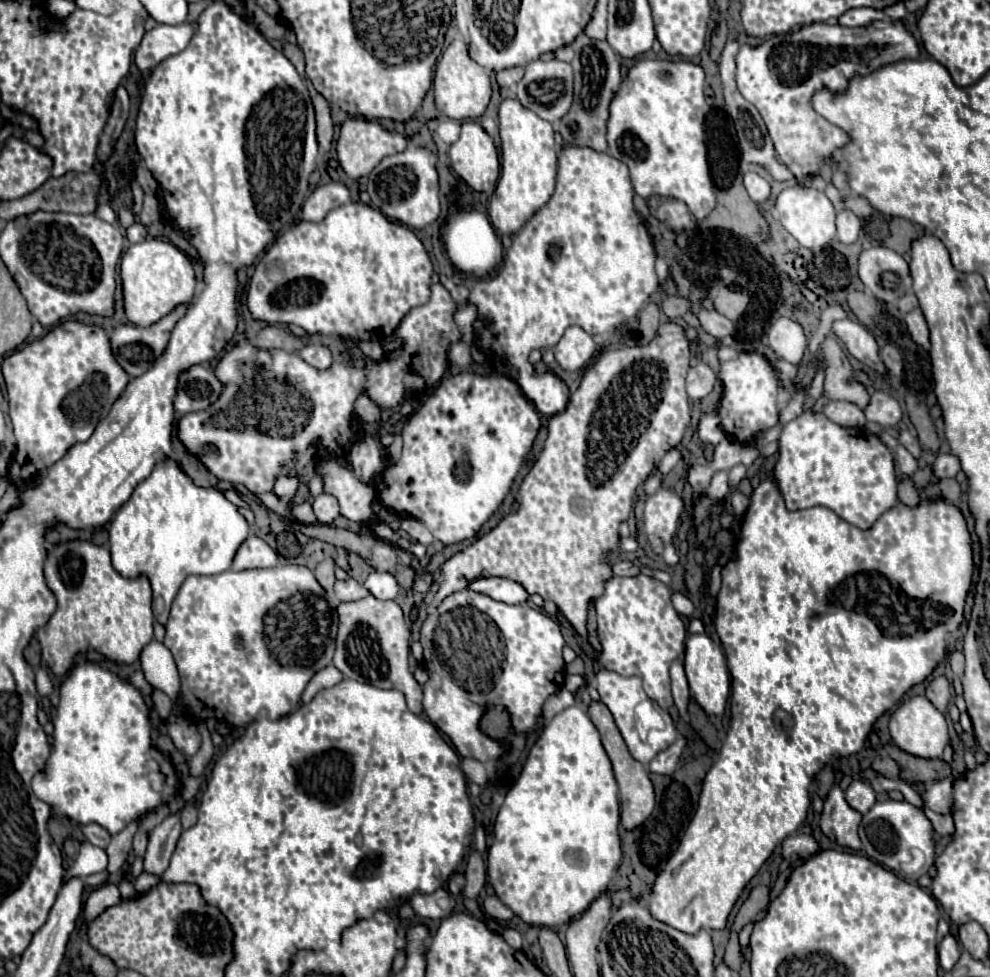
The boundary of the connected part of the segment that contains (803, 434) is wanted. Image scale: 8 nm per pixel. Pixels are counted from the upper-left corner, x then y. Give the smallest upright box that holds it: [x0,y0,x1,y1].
[774,411,898,529]

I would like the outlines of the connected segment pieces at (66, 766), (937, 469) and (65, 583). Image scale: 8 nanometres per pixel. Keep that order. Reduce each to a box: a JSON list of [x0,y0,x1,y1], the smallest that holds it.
[[32,663,178,835],[934,453,960,479],[36,541,154,677]]

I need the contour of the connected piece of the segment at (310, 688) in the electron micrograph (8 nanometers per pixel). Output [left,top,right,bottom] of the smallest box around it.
[302,665,342,703]

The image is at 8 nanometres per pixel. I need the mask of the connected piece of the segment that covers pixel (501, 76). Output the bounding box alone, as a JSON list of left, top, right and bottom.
[496,67,524,87]

